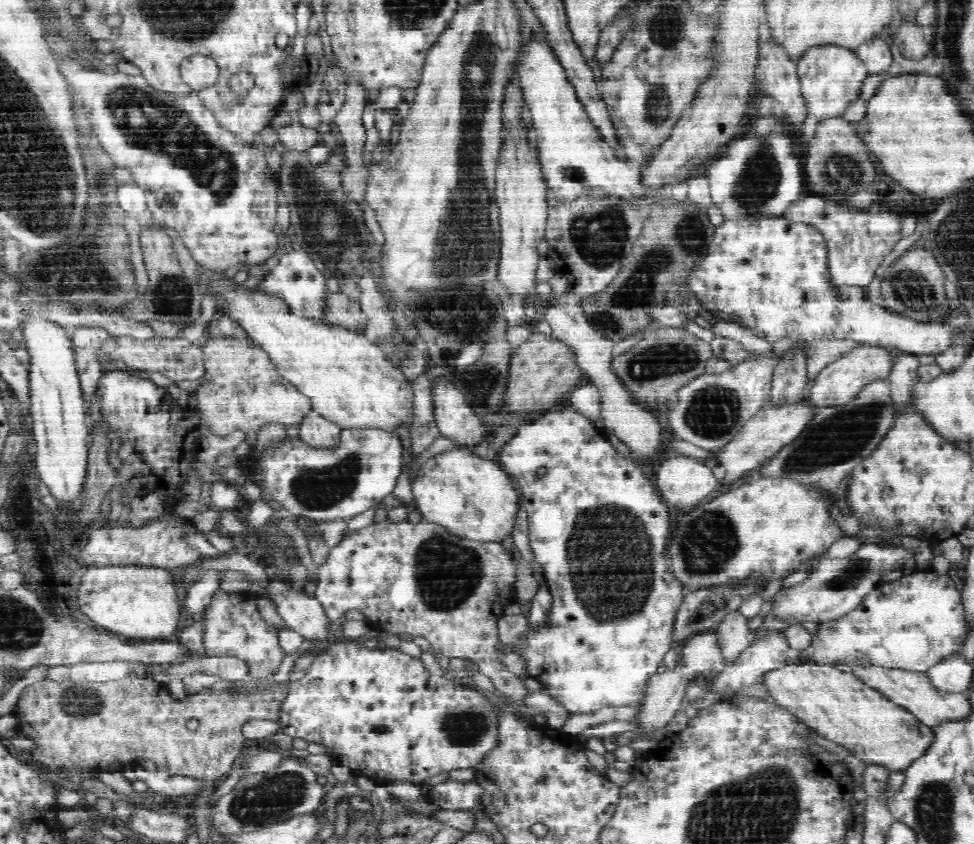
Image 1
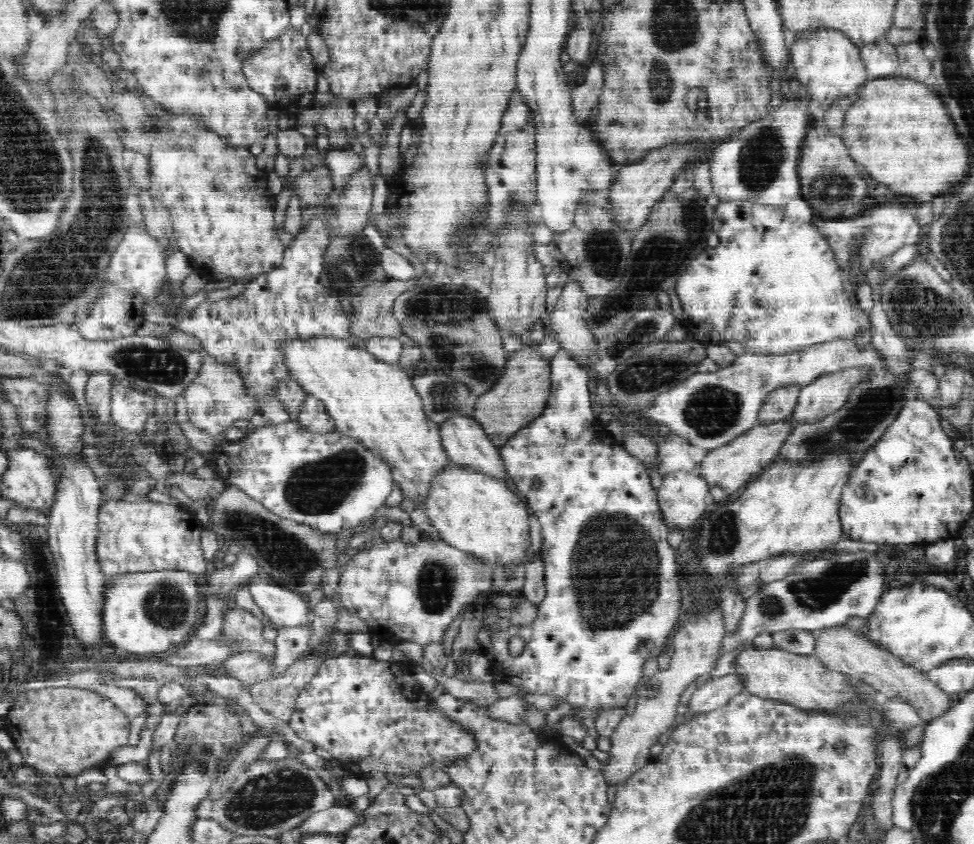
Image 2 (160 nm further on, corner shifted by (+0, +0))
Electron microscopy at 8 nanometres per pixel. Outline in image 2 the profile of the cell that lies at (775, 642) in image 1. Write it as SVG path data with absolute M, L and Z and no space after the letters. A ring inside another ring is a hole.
M734 667L734 672L724 676L712 677L702 685L697 685L689 702L692 714L720 708L730 702L737 694L746 690L745 672Z

